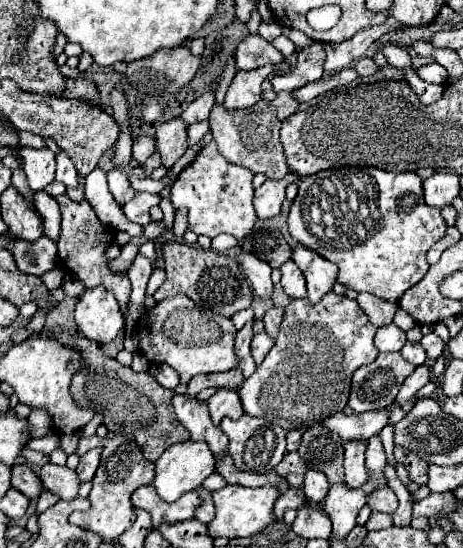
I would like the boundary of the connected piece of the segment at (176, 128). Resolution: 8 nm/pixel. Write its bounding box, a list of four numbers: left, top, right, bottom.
[157,118,187,168]

